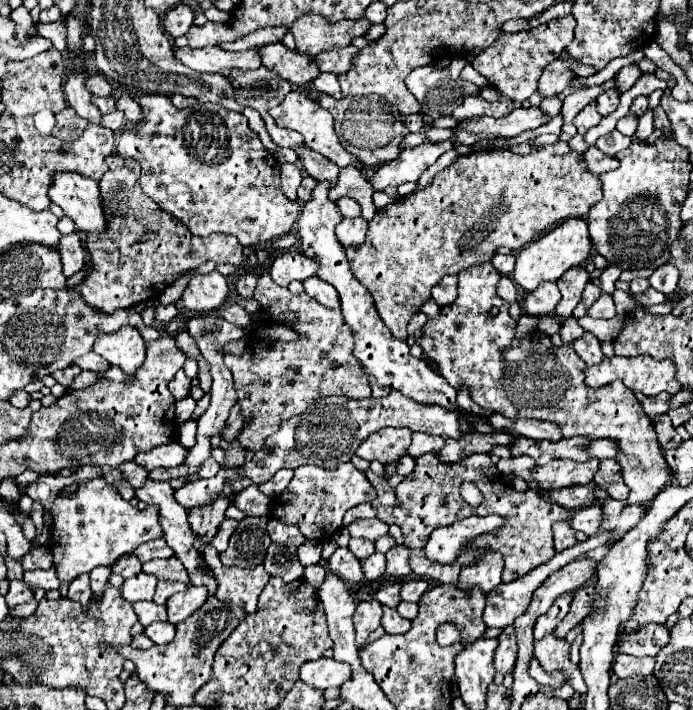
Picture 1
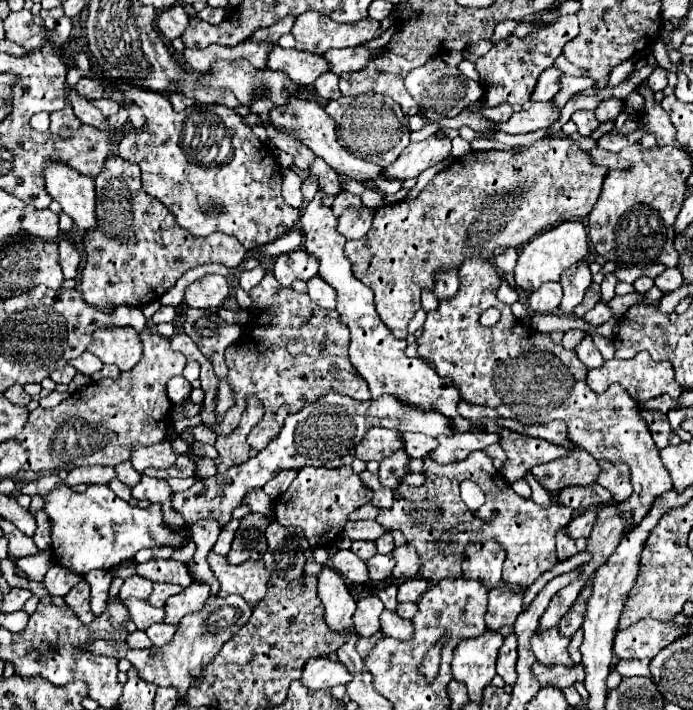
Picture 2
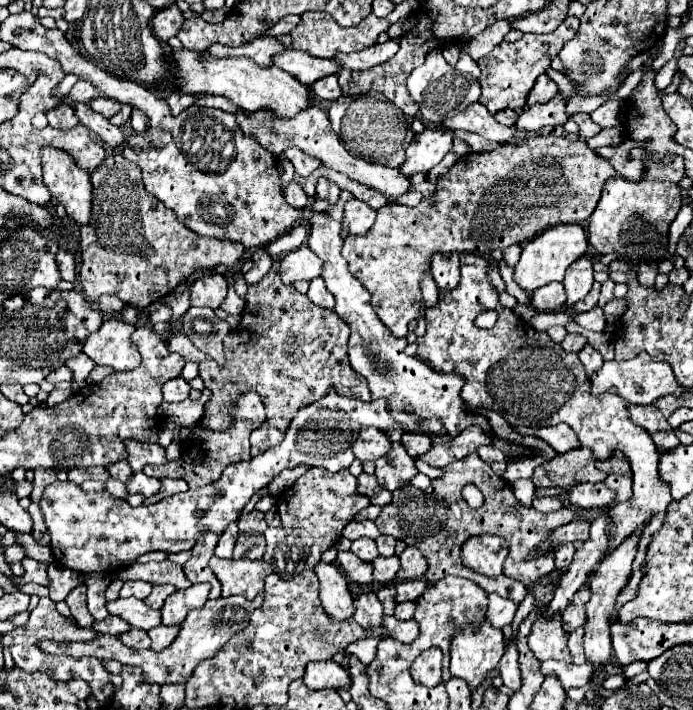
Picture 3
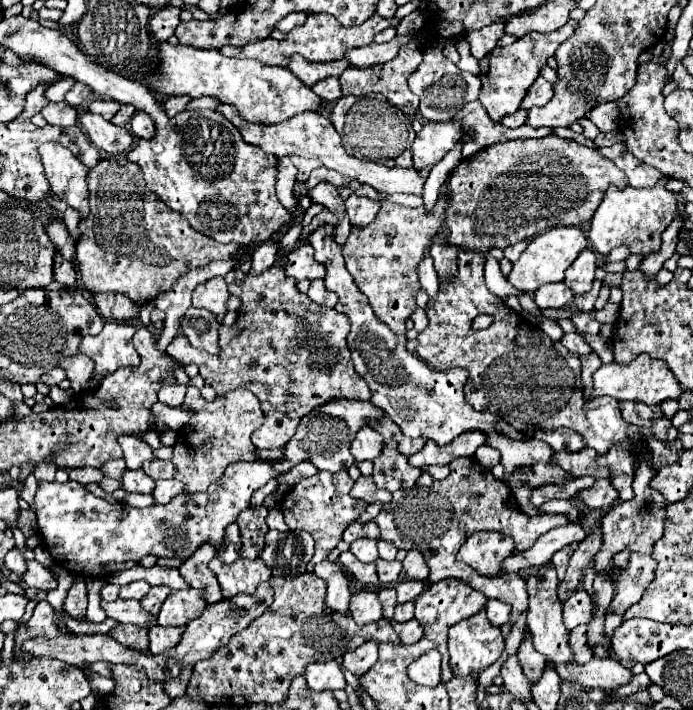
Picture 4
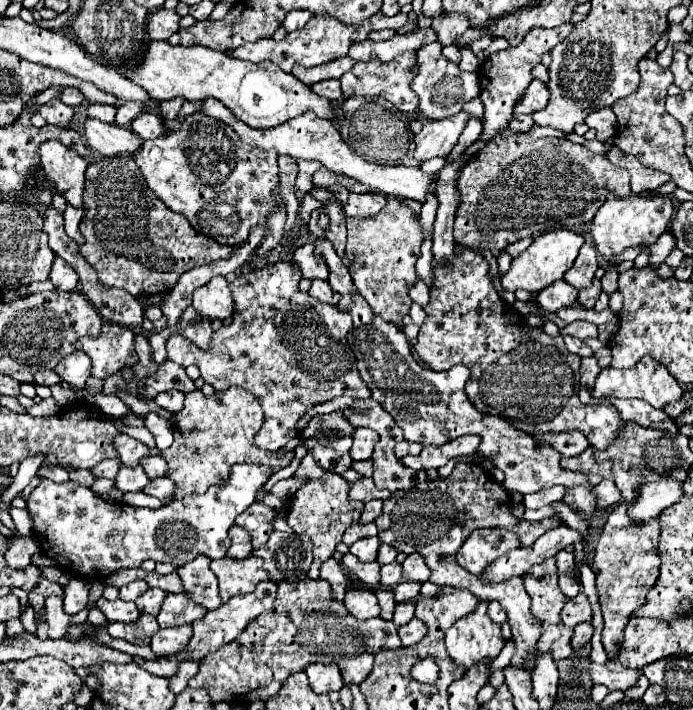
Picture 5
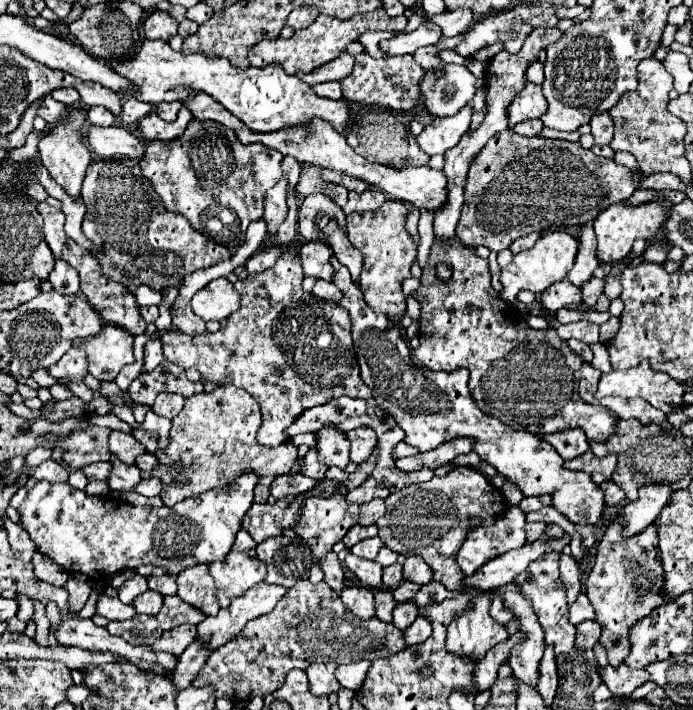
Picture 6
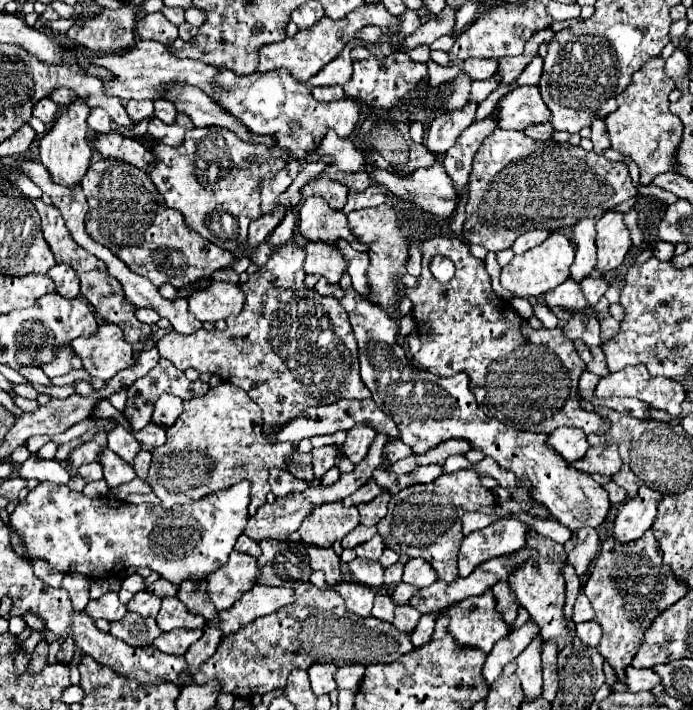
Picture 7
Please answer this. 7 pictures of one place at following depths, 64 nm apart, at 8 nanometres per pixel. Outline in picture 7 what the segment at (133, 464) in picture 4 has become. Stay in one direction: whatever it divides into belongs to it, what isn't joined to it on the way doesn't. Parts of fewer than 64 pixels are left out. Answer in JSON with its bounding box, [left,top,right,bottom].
[106,426,140,462]

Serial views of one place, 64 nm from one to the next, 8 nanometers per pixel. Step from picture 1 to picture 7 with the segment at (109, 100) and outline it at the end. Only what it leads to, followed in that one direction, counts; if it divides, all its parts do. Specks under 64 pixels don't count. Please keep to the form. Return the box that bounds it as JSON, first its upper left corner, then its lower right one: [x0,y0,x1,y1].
[88,108,112,134]

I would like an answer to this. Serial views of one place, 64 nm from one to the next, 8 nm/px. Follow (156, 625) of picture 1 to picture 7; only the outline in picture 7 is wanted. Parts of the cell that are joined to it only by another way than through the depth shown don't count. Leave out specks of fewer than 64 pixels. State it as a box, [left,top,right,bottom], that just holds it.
[154,630,202,656]

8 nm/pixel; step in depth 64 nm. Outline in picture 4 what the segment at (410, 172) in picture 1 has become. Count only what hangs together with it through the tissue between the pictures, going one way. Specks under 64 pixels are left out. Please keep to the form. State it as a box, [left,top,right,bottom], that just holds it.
[412,120,462,170]

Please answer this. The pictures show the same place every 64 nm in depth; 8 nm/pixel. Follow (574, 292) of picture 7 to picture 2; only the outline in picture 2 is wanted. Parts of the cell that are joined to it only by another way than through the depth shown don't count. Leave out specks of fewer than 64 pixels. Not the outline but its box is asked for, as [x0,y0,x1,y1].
[528,282,562,312]

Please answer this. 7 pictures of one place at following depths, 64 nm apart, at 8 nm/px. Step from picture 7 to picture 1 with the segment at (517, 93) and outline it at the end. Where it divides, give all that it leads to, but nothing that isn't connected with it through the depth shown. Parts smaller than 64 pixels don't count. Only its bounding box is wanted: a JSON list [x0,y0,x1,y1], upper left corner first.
[538,58,578,98]

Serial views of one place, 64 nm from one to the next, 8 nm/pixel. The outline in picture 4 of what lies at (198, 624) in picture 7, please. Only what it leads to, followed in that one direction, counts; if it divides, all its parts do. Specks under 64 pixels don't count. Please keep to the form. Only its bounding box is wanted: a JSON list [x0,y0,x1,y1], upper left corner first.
[158,590,206,626]

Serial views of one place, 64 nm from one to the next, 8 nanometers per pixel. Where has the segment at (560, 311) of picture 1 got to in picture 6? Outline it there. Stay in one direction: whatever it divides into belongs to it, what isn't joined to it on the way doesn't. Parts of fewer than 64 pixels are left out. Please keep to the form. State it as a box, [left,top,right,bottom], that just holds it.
[568,222,598,286]

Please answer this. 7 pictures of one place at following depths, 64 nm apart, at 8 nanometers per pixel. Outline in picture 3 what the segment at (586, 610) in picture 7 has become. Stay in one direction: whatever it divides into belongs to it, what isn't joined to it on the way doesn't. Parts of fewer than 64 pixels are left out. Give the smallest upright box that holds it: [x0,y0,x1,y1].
[562,588,590,632]

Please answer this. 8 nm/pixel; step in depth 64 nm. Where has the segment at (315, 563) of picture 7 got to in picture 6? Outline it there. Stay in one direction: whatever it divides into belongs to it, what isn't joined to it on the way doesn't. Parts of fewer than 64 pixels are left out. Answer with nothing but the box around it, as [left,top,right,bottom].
[318,552,344,592]

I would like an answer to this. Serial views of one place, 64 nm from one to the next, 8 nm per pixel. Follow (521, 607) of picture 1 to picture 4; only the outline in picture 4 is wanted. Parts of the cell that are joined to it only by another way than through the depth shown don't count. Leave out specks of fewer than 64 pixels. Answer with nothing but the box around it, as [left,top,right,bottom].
[486,600,510,626]

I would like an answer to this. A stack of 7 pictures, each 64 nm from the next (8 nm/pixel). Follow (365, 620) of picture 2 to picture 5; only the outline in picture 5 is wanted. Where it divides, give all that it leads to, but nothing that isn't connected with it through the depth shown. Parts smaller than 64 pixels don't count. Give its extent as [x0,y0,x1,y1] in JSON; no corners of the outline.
[344,588,380,620]

